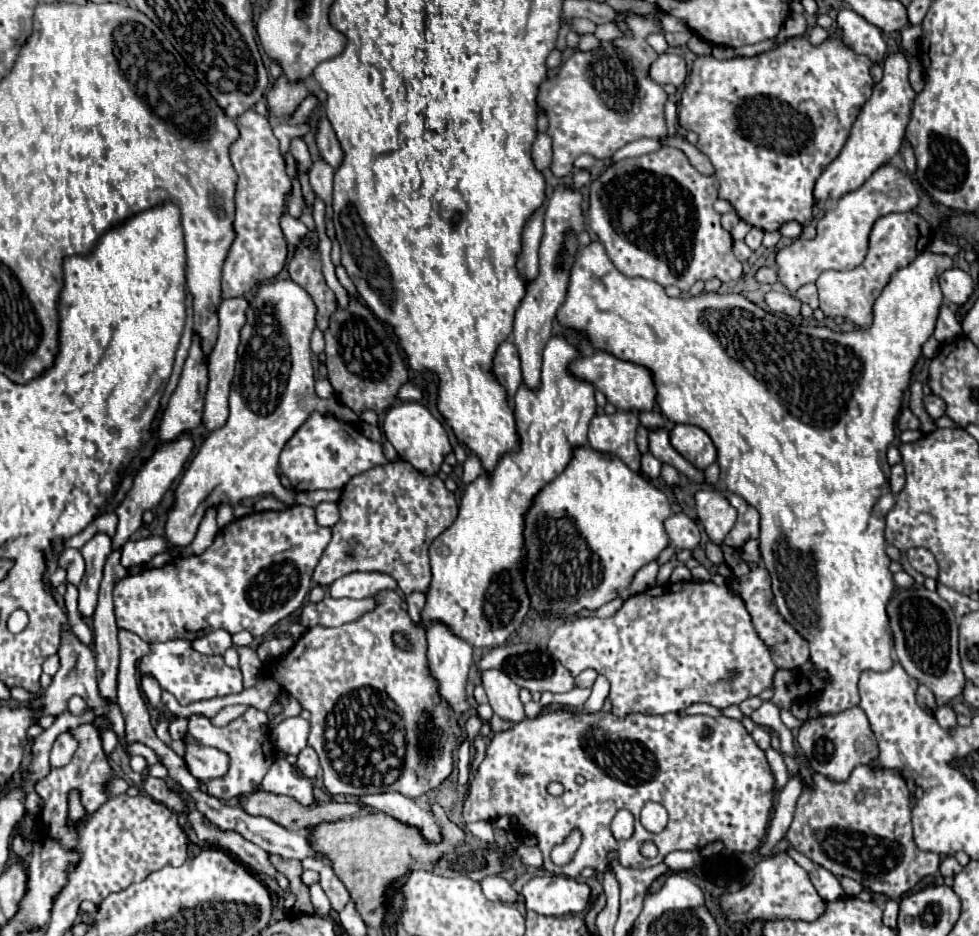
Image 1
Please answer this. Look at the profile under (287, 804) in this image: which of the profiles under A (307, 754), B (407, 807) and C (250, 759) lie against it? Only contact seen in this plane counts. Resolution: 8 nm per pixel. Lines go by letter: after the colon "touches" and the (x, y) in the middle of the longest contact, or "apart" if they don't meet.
A: apart
B: touches (361, 804)
C: touches (248, 793)

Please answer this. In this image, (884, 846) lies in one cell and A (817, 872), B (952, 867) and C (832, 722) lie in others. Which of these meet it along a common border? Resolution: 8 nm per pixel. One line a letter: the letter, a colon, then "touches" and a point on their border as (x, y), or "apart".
A: touches (815, 862)
B: touches (939, 865)
C: touches (832, 778)

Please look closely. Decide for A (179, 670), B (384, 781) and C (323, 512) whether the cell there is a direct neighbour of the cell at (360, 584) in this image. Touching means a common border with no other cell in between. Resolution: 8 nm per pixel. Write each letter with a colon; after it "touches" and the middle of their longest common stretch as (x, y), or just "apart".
A: apart
B: touches (385, 590)
C: apart

